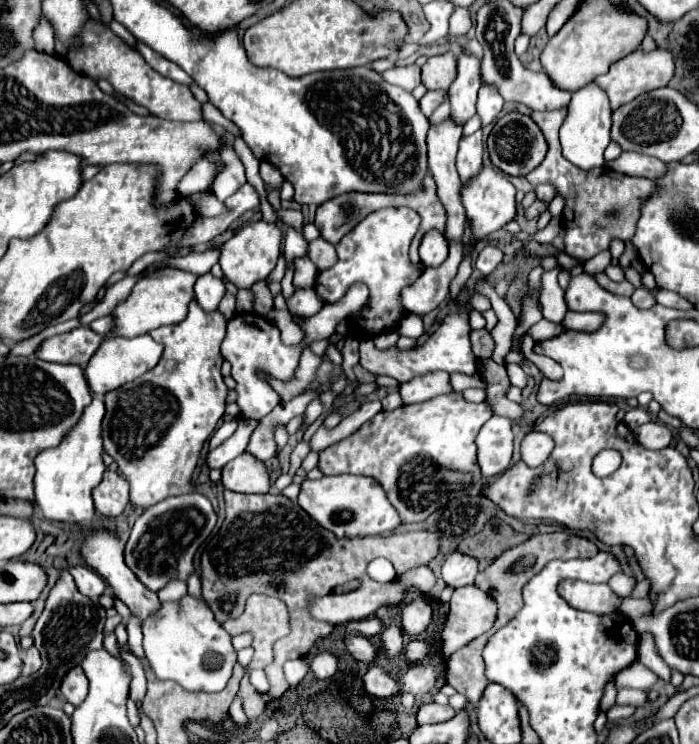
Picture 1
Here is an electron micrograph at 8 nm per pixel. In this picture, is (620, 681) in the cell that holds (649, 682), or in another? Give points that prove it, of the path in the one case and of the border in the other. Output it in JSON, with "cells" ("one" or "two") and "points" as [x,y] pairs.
{"cells":"one","points":[[635,678]]}

